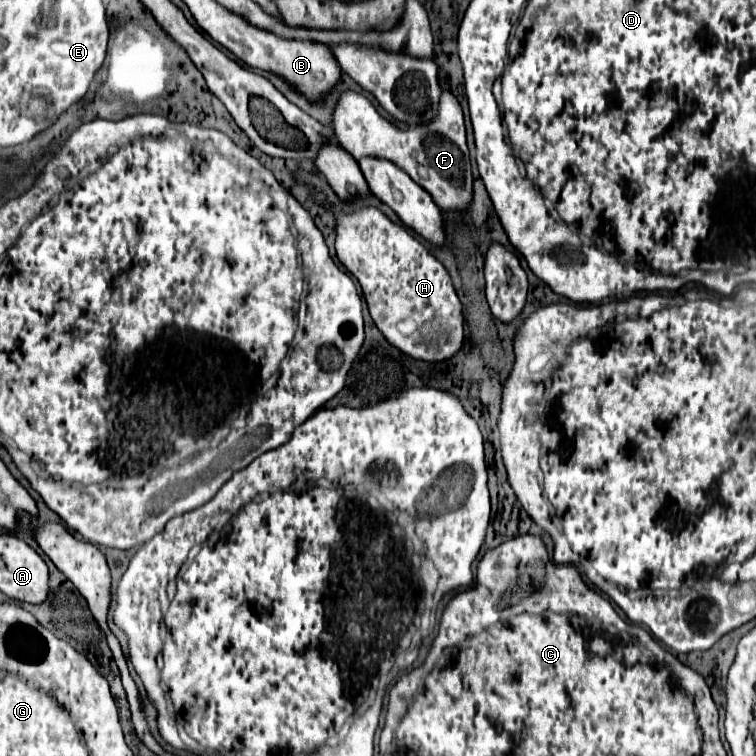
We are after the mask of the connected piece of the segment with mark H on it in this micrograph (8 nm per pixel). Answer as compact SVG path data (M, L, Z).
M367 207L357 213L337 215L337 239L335 249L339 261L357 277L363 297L367 301L369 313L377 325L377 329L385 335L385 339L407 353L413 359L421 361L447 361L451 359L463 345L463 315L461 301L451 285L451 277L447 269L403 227L395 225L389 217L385 217L379 209Z

